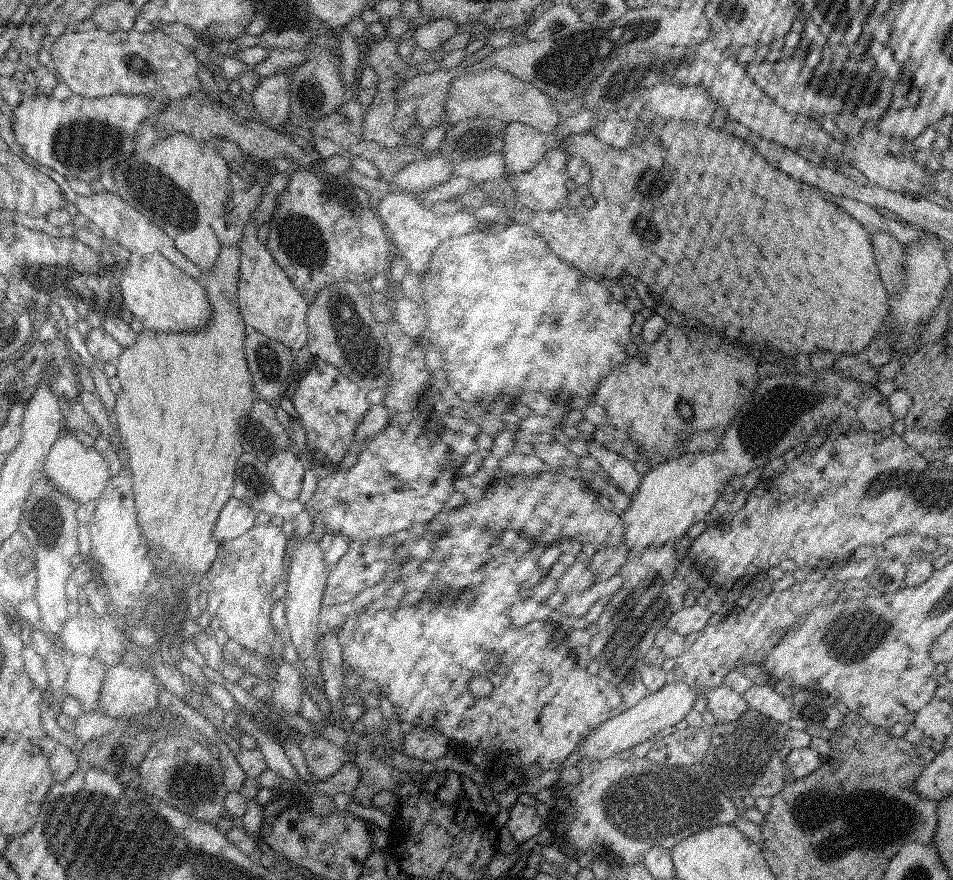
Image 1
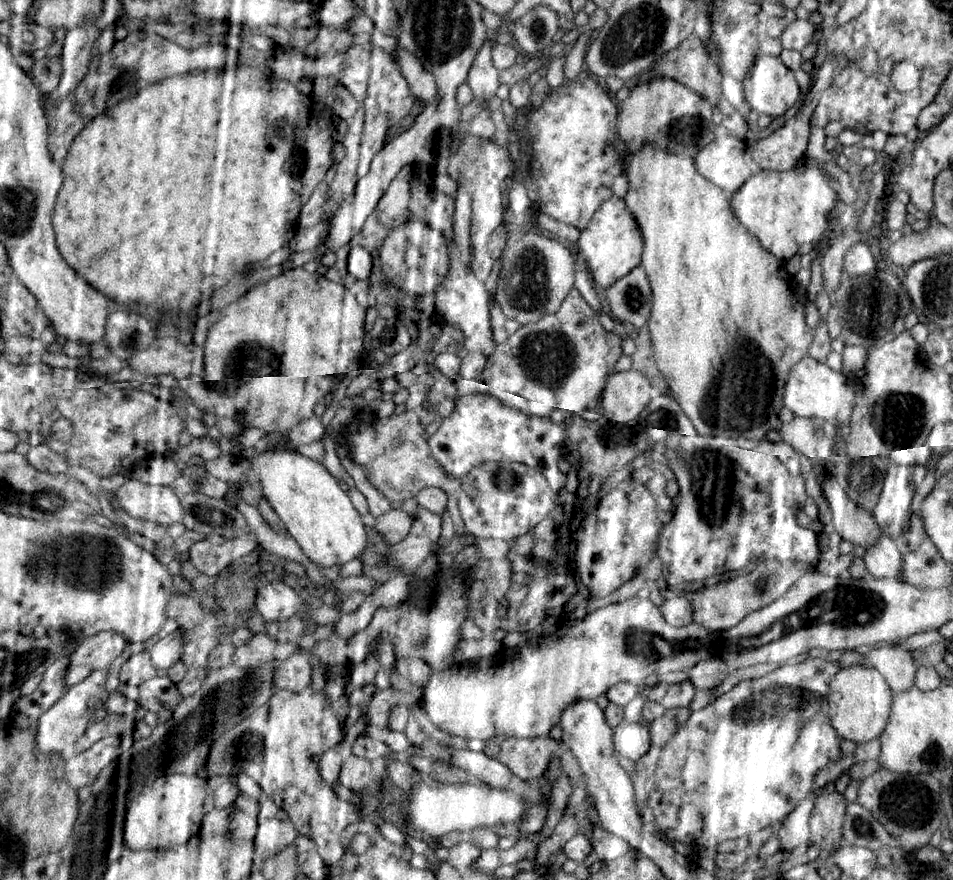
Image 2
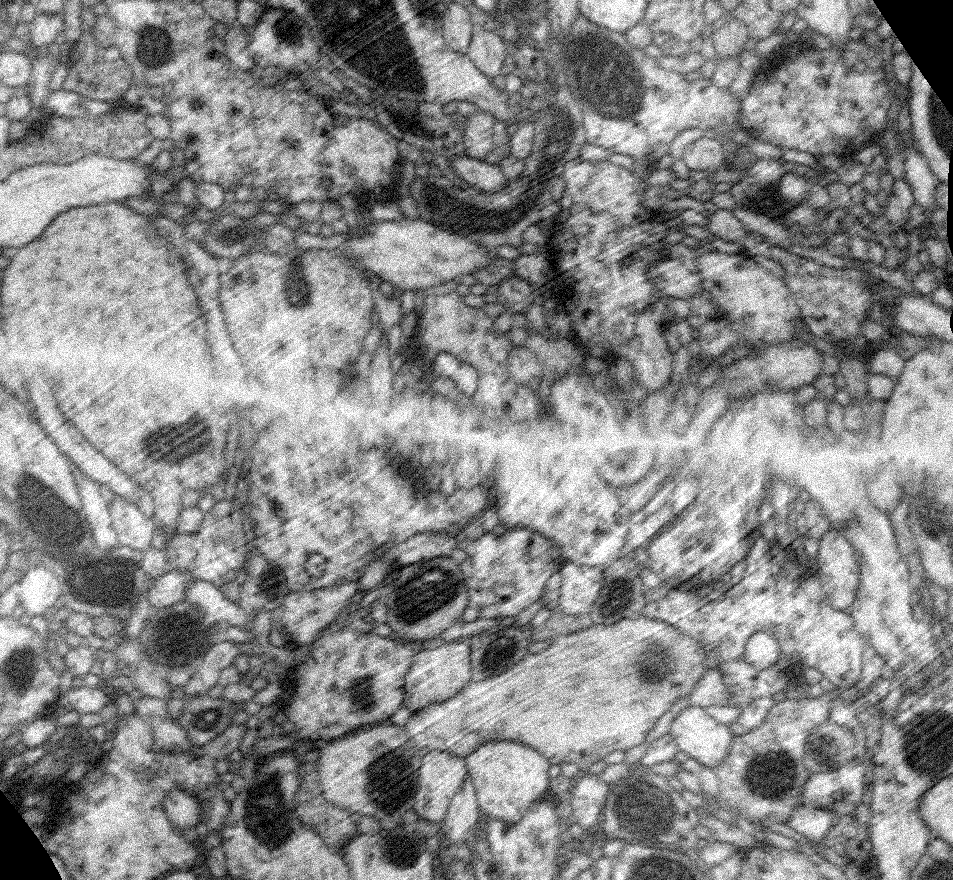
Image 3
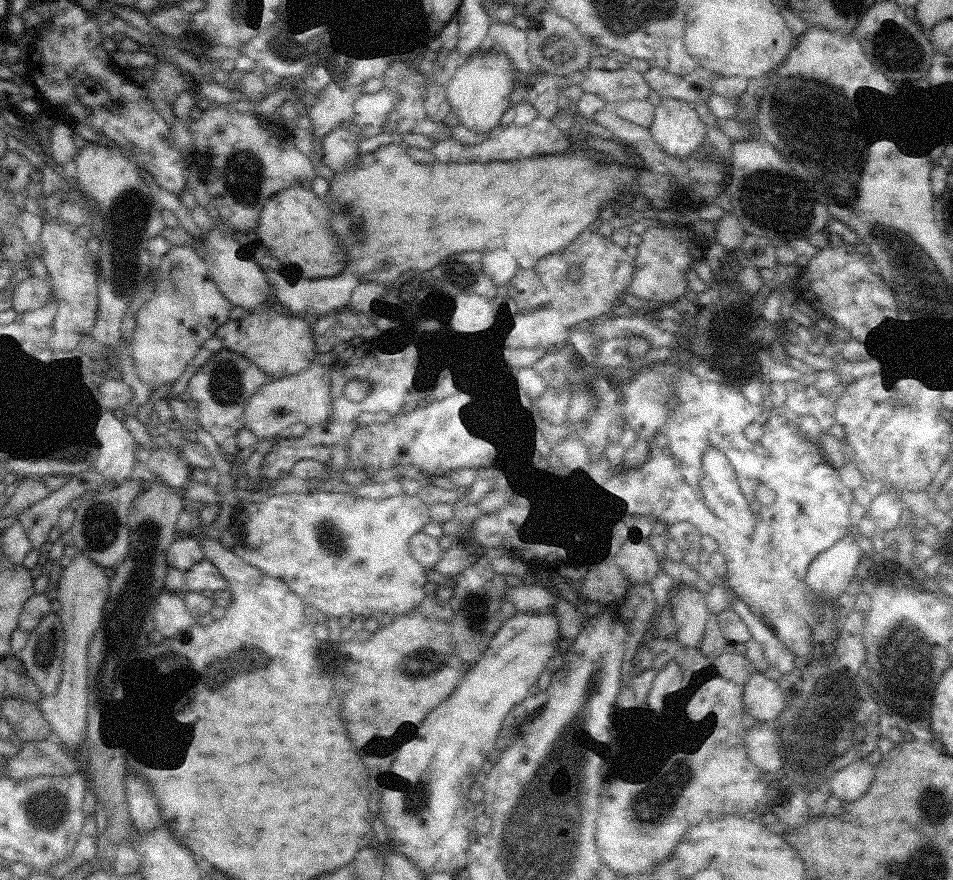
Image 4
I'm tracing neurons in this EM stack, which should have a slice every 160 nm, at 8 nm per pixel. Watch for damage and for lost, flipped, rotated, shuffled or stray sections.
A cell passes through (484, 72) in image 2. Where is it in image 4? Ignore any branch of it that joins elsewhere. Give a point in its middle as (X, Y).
(117, 447)

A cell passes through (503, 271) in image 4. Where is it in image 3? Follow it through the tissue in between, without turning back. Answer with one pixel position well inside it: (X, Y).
(776, 593)

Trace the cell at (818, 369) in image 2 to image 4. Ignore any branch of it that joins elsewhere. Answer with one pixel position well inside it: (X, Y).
(481, 89)

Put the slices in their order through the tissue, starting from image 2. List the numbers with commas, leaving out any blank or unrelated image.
2, 3, 1, 4

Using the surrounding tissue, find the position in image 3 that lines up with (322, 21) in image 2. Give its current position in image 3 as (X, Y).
(116, 535)

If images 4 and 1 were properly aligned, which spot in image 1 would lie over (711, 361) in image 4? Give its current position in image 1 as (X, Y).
(352, 678)

